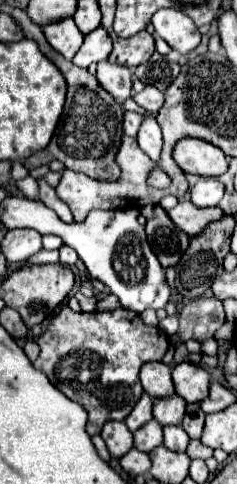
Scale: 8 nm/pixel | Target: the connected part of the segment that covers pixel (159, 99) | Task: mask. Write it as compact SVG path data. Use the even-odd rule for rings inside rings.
M146 86L142 92L134 94L132 98L136 104L140 104L142 108L146 108L146 112L152 112L152 114L156 114L164 104L164 94L158 92L154 86Z

